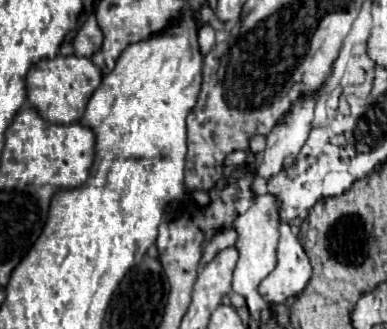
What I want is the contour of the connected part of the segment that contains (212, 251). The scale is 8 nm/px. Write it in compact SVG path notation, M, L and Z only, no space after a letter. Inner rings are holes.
M224 228L224 230L216 232L216 234L208 240L208 244L204 246L204 252L202 252L202 258L200 258L200 266L208 264L208 262L216 256L216 252L220 252L220 250L224 250L224 248L228 248L228 246L234 246L234 242L236 242L236 232L234 232L234 228Z

